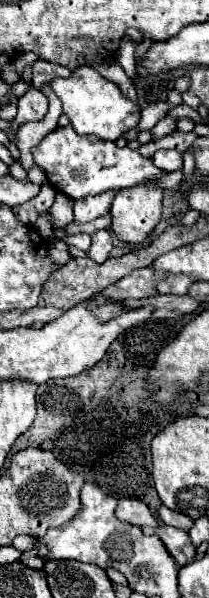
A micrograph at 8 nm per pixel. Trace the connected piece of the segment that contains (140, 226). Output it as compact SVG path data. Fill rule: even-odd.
M157 179L117 191L111 205L111 231L125 243L139 245L161 219L163 189Z

